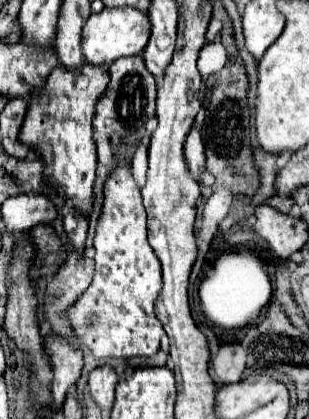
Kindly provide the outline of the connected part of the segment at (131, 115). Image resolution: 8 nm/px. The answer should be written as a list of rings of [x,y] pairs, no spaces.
[[[140,55],[136,57],[124,57],[116,59],[116,63],[110,65],[110,83],[106,93],[96,105],[96,117],[94,117],[94,131],[106,135],[108,139],[118,133],[120,139],[126,139],[128,135],[140,131],[144,127],[144,121],[148,121],[148,115],[154,115],[156,107],[156,81],[144,67],[144,59]]]

